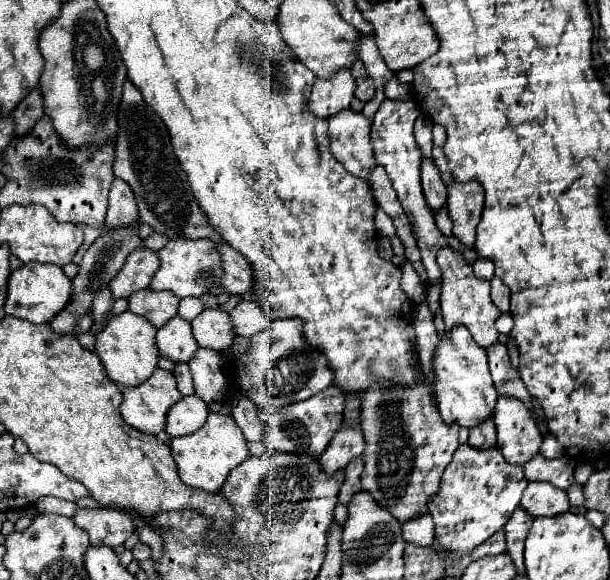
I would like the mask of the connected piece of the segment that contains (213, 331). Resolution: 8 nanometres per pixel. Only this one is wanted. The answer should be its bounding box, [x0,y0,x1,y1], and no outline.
[192,309,236,353]

